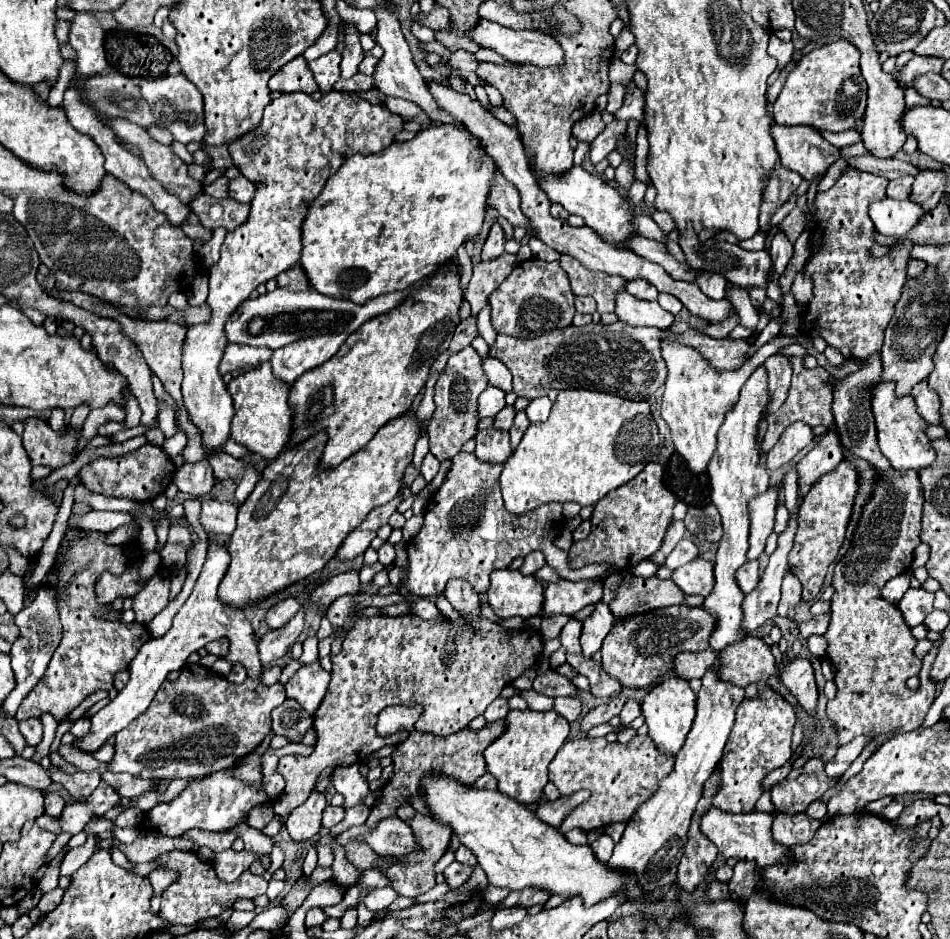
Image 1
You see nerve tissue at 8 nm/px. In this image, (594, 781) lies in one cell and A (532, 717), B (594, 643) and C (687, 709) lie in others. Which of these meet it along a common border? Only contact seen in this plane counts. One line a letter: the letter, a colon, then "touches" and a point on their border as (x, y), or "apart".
A: touches (552, 760)
B: apart
C: touches (657, 749)

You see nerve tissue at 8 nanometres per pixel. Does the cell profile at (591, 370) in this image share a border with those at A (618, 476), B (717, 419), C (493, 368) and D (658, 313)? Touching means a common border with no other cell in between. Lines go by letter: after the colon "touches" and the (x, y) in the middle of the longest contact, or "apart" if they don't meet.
A: touches (605, 392)
B: touches (664, 361)
C: touches (505, 366)
D: touches (643, 326)

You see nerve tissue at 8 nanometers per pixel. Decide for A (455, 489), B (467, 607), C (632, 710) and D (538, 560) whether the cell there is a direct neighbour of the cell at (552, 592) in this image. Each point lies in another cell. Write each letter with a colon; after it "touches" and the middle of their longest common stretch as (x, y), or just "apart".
A: touches (576, 581)
B: apart
C: apart
D: apart

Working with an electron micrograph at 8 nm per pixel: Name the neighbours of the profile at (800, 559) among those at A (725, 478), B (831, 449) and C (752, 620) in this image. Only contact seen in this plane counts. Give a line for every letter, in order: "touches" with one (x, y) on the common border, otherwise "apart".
A: apart
B: touches (822, 475)
C: touches (793, 539)

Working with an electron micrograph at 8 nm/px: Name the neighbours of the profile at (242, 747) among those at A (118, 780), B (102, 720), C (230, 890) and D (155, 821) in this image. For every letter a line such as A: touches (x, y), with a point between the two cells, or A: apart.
A: touches (134, 775)
B: touches (143, 711)
C: apart
D: touches (213, 773)

